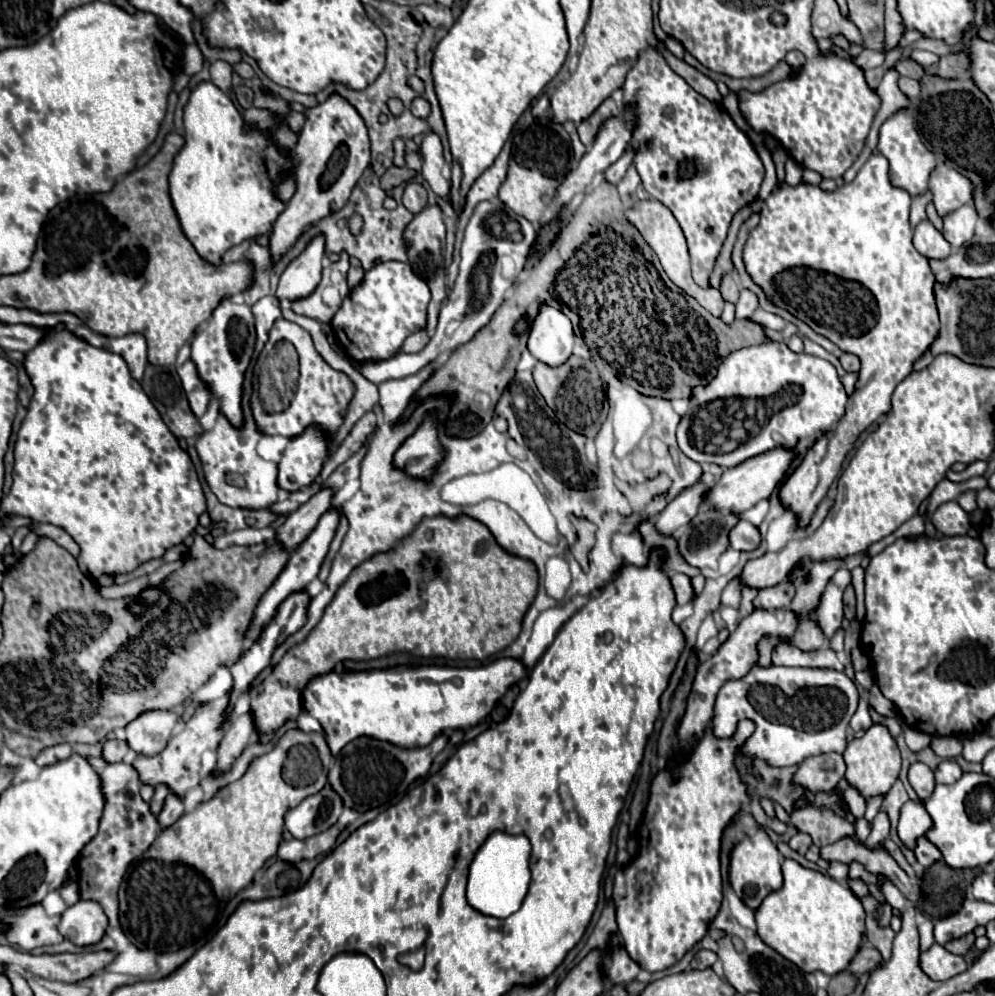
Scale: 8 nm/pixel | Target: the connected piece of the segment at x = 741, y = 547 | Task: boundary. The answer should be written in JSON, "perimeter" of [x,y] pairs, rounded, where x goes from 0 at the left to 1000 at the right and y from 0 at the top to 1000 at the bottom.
{"perimeter":[[[743,521],[741,527],[733,533],[733,545],[735,545],[735,551],[741,551],[741,553],[757,553],[765,543],[765,537],[763,537],[763,531],[759,527],[755,527],[753,523],[749,521]]]}

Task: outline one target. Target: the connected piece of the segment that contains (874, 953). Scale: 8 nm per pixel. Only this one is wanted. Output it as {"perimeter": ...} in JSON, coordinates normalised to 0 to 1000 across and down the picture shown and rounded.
{"perimeter":[[[873,947],[865,949],[863,955],[859,957],[859,961],[853,967],[853,975],[857,979],[865,979],[865,977],[873,977],[881,967],[885,967],[885,959],[881,953],[877,953]]]}

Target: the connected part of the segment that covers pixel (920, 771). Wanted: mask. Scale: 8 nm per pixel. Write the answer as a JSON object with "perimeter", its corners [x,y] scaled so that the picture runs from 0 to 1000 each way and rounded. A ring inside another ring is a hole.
{"perimeter":[[[918,766],[914,770],[914,786],[916,790],[920,792],[920,796],[924,798],[924,802],[932,802],[936,796],[938,796],[938,790],[940,790],[940,780],[938,780],[938,774],[930,768],[930,766]]]}

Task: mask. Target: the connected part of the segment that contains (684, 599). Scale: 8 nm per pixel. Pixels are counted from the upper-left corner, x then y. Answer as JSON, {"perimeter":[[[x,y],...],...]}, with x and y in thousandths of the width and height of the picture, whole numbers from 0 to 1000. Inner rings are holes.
{"perimeter":[[[678,575],[672,579],[674,581],[674,589],[678,593],[678,601],[680,601],[680,607],[688,607],[692,603],[696,603],[696,589],[694,589],[694,583],[690,577],[686,575]]]}

